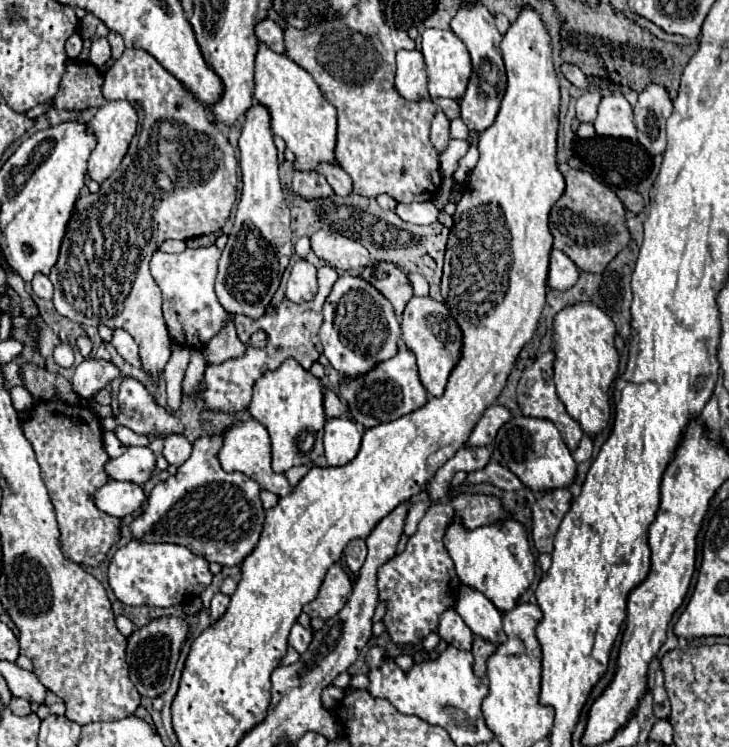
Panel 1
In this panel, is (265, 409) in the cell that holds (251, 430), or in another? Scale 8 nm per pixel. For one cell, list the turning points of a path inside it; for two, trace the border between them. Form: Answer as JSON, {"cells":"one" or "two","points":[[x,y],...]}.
{"cells":"two","points":[[251,416],[260,421],[268,430],[271,439],[272,469],[276,473],[286,474]]}

